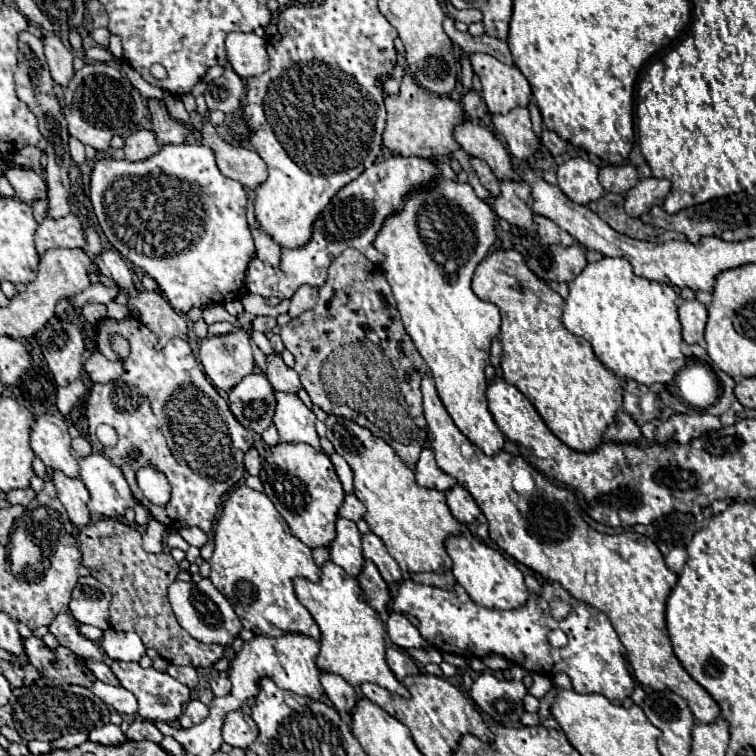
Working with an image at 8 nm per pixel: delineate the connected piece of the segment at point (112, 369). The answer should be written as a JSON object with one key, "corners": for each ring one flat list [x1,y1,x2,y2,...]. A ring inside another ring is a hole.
{"corners":[[93,352,91,358,87,358,83,362,83,368,85,368,91,382,107,384,107,382,113,382,121,376,121,364,119,362,109,362,99,352]]}

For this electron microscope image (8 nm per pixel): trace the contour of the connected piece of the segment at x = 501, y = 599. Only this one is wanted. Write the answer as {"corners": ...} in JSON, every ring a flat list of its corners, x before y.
{"corners":[[463,530,457,536,447,536,445,550,453,560,455,580,467,590,467,594,475,604,485,608,509,610,509,608,519,608,527,602,529,592,525,588,521,570,515,564,511,564,499,550,489,548,483,540,473,536,469,530]]}

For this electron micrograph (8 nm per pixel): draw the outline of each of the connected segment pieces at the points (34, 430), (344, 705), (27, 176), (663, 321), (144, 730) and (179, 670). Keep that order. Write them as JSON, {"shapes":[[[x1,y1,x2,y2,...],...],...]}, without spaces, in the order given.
{"shapes":[[[53,414,37,416,31,426,31,448,47,468,61,470,67,476,79,476,77,454,71,448,67,424]],[[325,670,319,672,319,680,321,680,321,686,323,686,327,698,333,702,333,706,339,712,351,712,351,708,355,706,355,702,359,698,357,690,353,686,349,686,339,674,331,674]],[[11,166,5,170,5,178,15,188,17,198,23,202,33,202,33,200,45,198,45,194,47,194,45,180,37,172,33,172,31,168]],[[603,258,587,264,569,284,569,298,563,306,563,324,575,336,585,338,597,360,615,376,631,378,645,386,655,382,667,384,685,364,677,302,679,296,669,284,635,276,625,258]],[[135,718,133,724,129,726,127,734,125,734,129,740,151,740,155,744,159,744,163,740,163,734,157,730,157,726,149,720,141,720,141,718]],[[169,664,167,672,173,678,177,678,179,682,187,684,189,688,195,688,197,686,197,670,193,666,173,666,173,664]]]}

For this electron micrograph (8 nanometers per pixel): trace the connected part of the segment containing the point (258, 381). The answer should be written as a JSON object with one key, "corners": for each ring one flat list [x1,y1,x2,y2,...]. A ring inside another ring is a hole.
{"corners":[[263,374,245,376,235,388,229,390,227,402,237,422,251,432,261,434,273,422,273,386]]}

